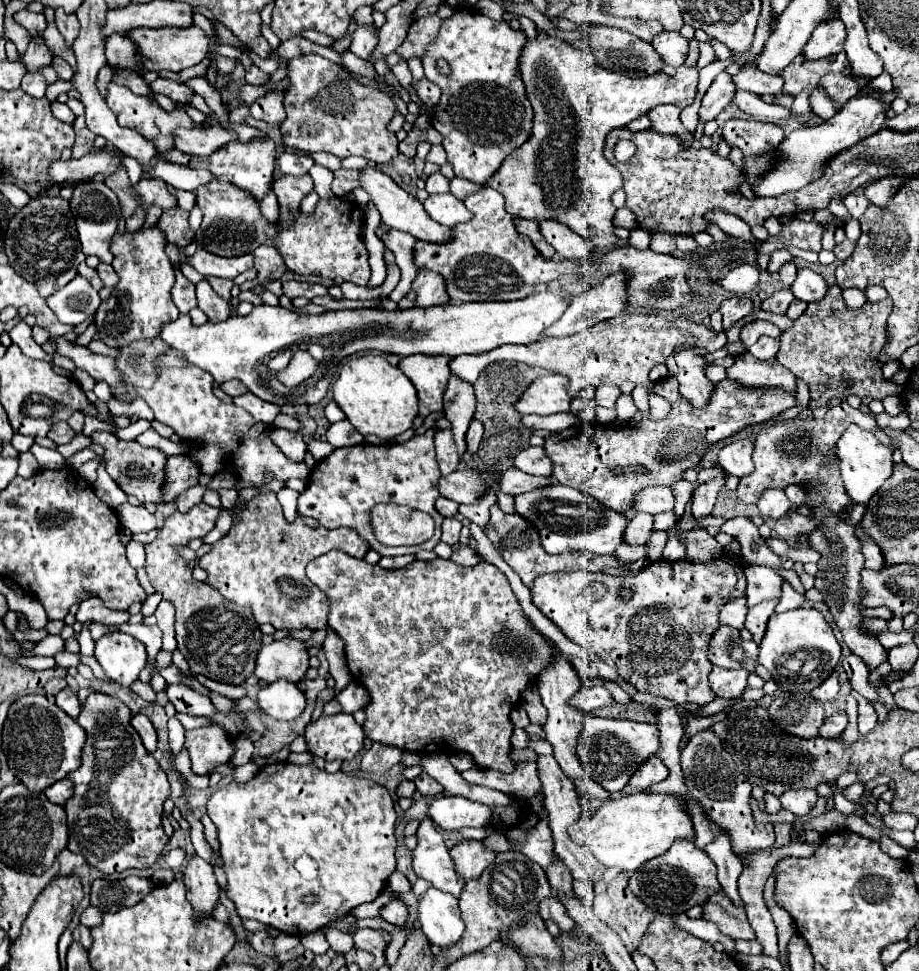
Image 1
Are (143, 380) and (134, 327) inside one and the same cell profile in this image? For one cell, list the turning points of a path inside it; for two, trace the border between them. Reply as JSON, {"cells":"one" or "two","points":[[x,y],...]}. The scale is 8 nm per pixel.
{"cells":"two","points":[[120,350],[123,347],[128,347],[129,345],[131,345],[131,343],[139,341],[147,342],[148,340],[156,339],[159,336]]}

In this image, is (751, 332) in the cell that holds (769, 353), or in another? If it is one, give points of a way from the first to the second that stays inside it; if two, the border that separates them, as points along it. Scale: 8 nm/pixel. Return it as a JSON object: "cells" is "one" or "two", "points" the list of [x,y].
{"cells":"two","points":[[749,352],[749,349],[759,340],[759,337],[762,337],[763,335],[778,338]]}

